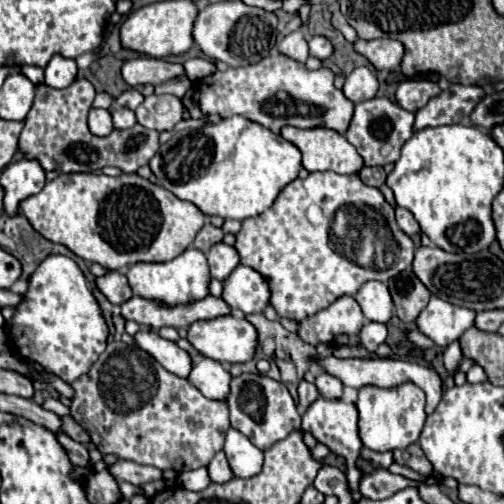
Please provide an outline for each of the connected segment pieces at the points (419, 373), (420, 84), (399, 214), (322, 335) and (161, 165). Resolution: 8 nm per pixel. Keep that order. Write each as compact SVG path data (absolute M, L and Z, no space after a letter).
M316 356L314 362L328 374L336 376L342 380L344 386L350 386L350 388L362 388L362 386L368 386L368 384L374 384L374 386L380 386L380 388L392 388L392 386L398 386L398 384L404 384L404 382L414 382L416 386L420 386L424 392L426 392L426 412L432 414L436 404L440 402L442 398L442 380L438 378L438 374L428 368L428 366L422 366L420 362L416 360L400 360L400 358L336 358L336 356Z
M404 80L396 90L396 100L404 110L416 112L424 108L430 98L438 96L438 92L442 90L432 80Z
M396 208L396 222L408 236L414 236L420 232L420 224L414 220L414 216L406 208Z
M340 296L328 308L308 316L300 322L298 336L316 346L318 342L324 344L358 344L360 328L364 324L362 310L352 296Z
M230 116L162 144L150 160L150 170L162 188L192 202L202 214L244 220L272 206L278 192L298 176L300 158L300 150L280 134L244 116Z

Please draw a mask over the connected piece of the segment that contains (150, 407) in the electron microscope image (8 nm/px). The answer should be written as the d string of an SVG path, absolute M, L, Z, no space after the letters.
M114 338L102 356L94 362L88 374L78 378L72 388L76 396L72 400L72 416L86 428L90 440L102 454L116 454L122 460L134 460L138 464L150 464L160 470L194 470L208 466L216 452L222 450L226 430L230 428L230 412L226 402L208 400L188 380L166 372L148 352L142 352L134 344L126 344L122 338Z

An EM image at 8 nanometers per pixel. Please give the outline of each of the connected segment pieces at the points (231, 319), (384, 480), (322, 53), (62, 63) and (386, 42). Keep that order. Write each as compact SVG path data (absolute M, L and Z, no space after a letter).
M232 314L200 320L188 328L188 342L204 358L218 362L248 362L256 348L256 328Z
M376 470L372 474L366 474L362 480L360 480L360 494L364 498L370 498L370 500L382 500L382 498L388 498L408 486L418 486L418 484L438 484L442 486L442 480L434 478L434 476L428 476L424 482L418 482L418 480L410 480L410 478L404 478L404 476L398 476L398 474L390 474L388 470Z
M314 36L310 42L310 56L316 56L318 60L326 60L334 54L334 46L326 36Z
M54 56L50 60L50 64L44 68L44 74L46 74L46 86L52 86L52 88L68 88L74 80L76 80L76 62L70 60L70 58L64 58L64 56Z
M378 38L378 40L358 40L354 48L366 56L376 70L394 70L400 66L404 56L404 46L392 38Z

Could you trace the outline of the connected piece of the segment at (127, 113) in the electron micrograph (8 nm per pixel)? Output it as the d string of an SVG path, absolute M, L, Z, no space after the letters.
M118 108L118 110L114 110L114 114L112 114L112 120L114 120L114 128L132 128L134 124L136 124L136 116L134 116L134 112L132 110L128 110L128 108Z

